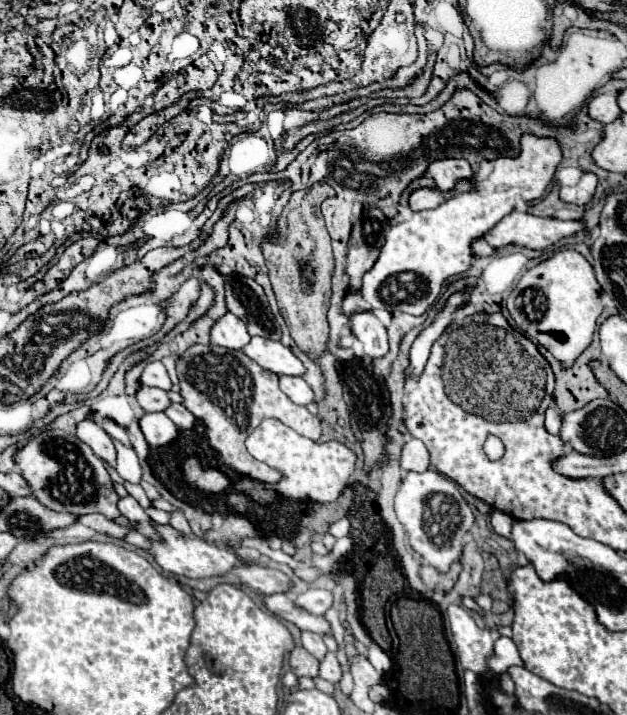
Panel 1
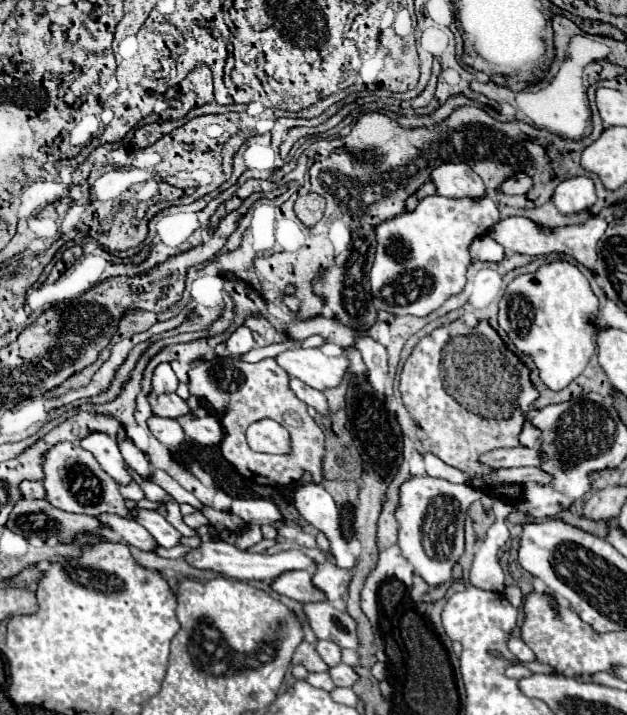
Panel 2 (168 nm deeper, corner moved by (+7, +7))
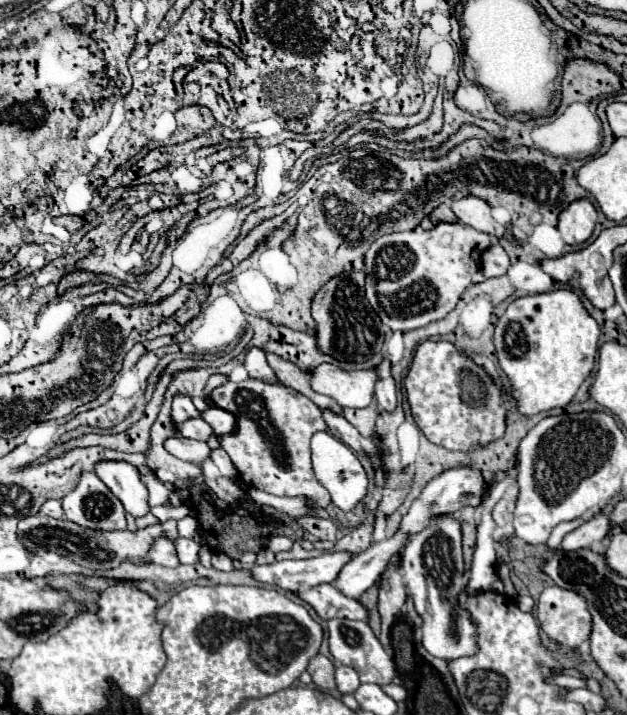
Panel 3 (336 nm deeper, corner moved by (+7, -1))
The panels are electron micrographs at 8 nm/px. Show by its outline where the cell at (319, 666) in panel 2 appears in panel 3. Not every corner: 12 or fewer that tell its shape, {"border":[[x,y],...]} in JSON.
{"border":[[326,656],[310,658],[306,672],[320,690],[334,690],[334,666]]}

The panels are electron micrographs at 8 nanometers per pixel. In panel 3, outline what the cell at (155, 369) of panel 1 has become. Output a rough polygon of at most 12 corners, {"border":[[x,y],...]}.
{"border":[[190,396],[172,398],[172,418],[176,424],[198,416]]}

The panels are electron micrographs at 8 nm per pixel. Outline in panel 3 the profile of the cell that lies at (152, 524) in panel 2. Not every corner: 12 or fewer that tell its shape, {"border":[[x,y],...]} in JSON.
{"border":[[178,536],[172,542],[182,564],[196,564],[200,546]]}

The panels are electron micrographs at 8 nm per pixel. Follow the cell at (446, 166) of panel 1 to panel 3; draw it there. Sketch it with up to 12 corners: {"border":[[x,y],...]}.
{"border":[[472,194],[454,198],[456,218],[500,238],[500,226],[488,202]]}

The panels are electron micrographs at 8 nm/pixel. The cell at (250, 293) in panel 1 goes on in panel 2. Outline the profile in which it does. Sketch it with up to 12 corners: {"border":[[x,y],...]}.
{"border":[[248,318],[258,346],[282,342],[276,328],[264,318]]}

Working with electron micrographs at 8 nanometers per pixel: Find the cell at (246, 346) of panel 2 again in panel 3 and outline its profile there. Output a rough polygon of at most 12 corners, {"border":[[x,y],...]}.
{"border":[[260,348],[246,350],[244,368],[252,378],[276,382]]}

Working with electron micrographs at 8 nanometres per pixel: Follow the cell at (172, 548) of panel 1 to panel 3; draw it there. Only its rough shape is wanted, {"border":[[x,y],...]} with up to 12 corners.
{"border":[[346,552],[308,560],[254,564],[262,584],[296,592],[302,584],[334,582]]}

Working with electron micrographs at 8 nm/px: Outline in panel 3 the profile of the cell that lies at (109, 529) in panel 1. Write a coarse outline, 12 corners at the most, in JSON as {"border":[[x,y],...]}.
{"border":[[156,538],[148,558],[160,566],[178,566],[172,540]]}

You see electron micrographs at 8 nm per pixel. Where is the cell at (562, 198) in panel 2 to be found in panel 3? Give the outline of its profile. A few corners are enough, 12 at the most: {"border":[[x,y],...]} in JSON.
{"border":[[590,200],[570,202],[558,230],[574,246],[592,236],[598,212]]}

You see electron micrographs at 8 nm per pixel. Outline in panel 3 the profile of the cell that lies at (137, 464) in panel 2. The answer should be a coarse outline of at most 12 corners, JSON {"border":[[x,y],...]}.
{"border":[[140,474],[150,506],[166,504],[170,488],[154,474]]}

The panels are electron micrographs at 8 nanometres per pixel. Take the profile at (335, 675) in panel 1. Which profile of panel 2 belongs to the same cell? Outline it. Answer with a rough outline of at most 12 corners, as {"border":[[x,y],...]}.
{"border":[[350,666],[330,668],[336,686],[352,688],[360,676]]}

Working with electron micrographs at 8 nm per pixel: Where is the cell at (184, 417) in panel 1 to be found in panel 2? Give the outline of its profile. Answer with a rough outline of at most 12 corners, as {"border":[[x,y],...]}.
{"border":[[216,416],[178,418],[184,432],[202,446],[224,436]]}

